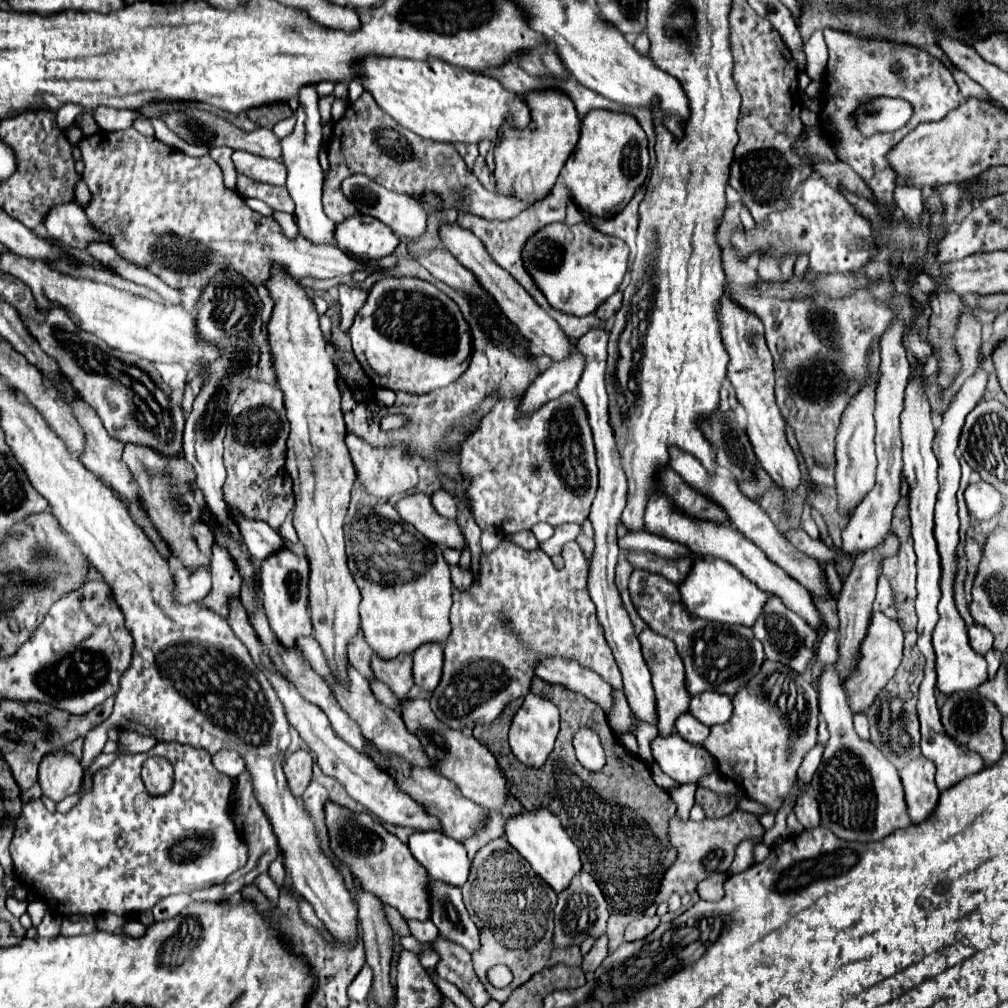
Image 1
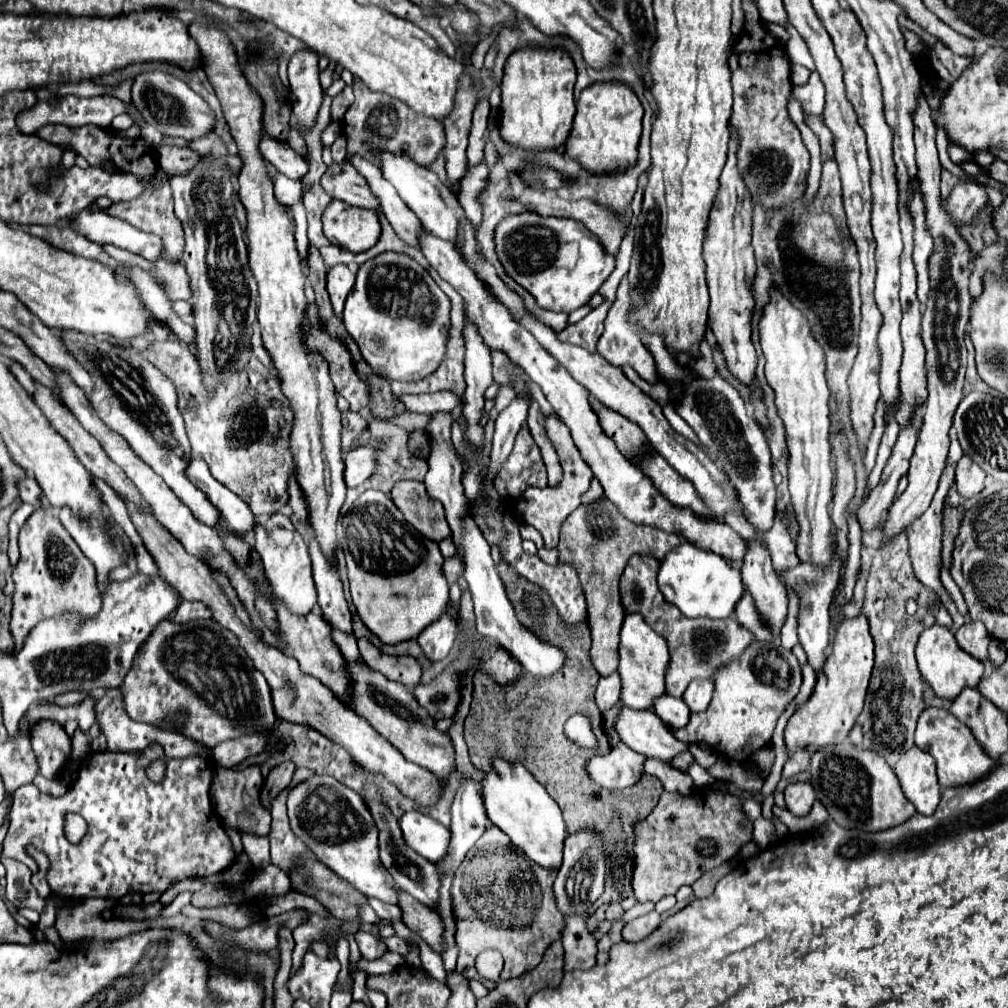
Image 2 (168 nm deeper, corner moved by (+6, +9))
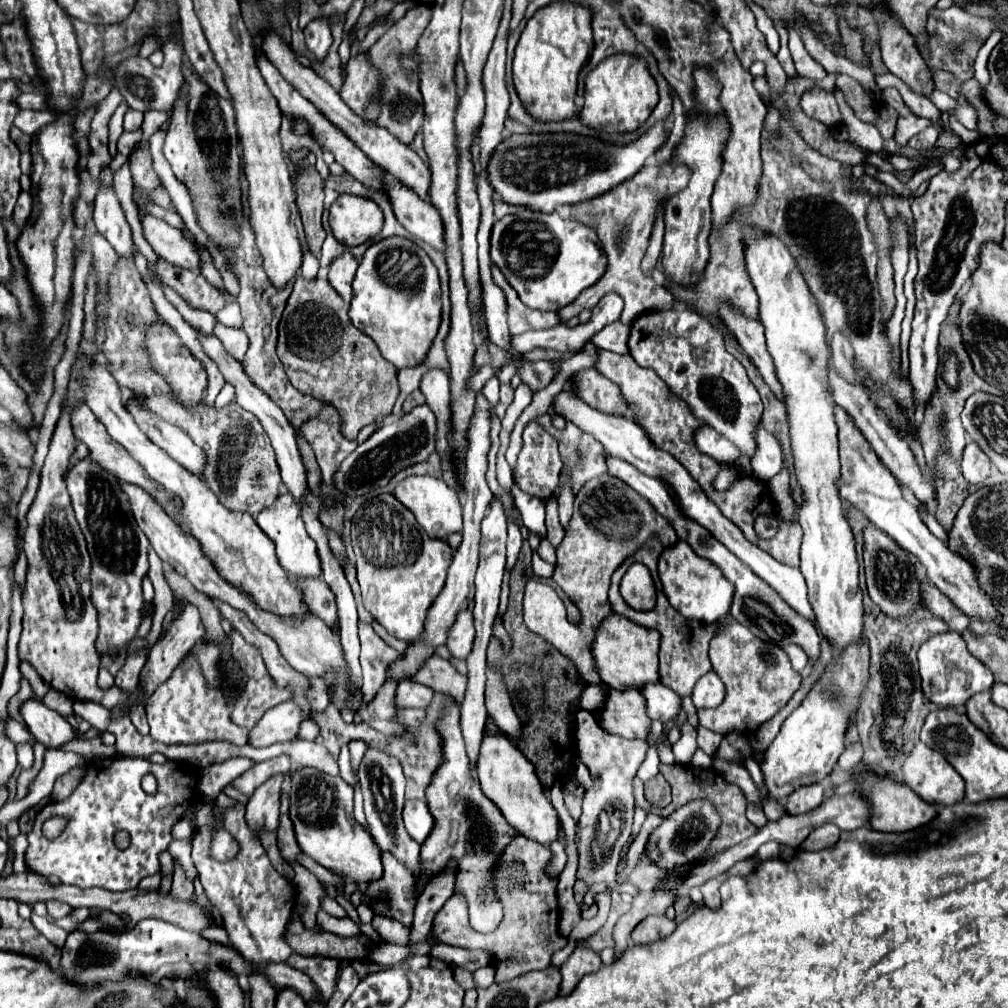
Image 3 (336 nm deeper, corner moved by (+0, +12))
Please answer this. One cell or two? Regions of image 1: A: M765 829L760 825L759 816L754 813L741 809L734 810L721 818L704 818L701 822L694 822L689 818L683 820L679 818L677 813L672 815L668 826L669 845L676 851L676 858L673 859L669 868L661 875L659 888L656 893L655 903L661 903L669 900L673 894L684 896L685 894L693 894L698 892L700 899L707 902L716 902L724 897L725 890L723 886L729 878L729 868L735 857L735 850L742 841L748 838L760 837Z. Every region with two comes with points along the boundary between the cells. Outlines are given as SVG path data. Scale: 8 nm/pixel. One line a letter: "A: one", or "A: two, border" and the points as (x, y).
A: two, border (727, 872), (713, 872), (705, 877), (696, 887), (697, 891)

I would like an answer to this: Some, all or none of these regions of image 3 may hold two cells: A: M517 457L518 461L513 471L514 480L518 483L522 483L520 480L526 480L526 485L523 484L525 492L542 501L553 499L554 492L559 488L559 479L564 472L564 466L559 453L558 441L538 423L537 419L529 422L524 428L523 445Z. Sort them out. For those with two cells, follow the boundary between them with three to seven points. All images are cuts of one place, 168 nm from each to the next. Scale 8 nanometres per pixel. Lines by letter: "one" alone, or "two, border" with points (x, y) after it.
A: one

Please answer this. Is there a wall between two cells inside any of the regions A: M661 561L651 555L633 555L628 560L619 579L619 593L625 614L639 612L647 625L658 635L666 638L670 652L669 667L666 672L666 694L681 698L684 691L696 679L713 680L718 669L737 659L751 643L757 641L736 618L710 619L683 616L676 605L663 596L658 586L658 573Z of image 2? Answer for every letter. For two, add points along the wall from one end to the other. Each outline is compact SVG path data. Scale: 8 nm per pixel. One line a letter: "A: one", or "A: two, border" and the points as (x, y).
A: one

